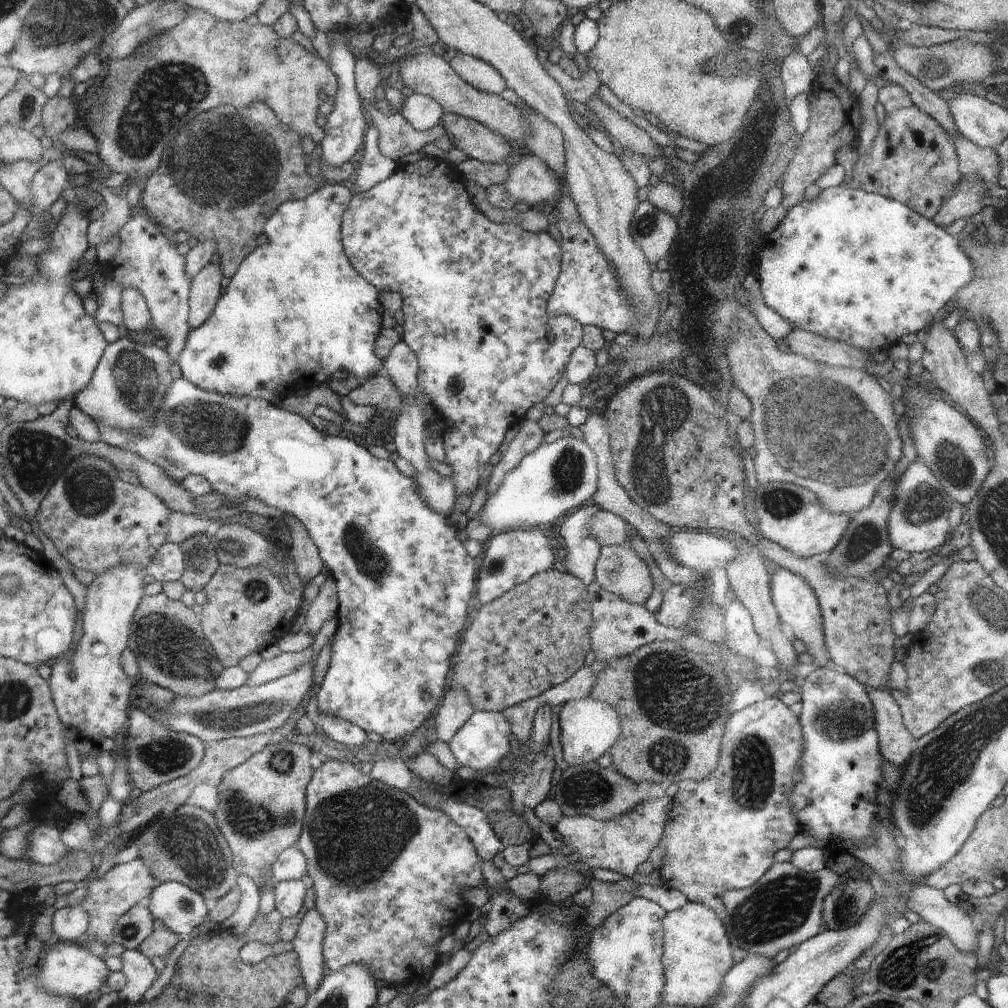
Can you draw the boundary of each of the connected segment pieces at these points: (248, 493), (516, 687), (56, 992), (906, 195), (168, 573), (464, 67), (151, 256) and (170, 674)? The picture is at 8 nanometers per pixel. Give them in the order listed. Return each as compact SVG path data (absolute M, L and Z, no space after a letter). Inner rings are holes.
M184 376L180 379L174 379L174 384L170 386L168 396L164 400L164 408L160 412L158 426L150 433L138 434L134 430L114 428L114 426L104 424L104 422L98 426L101 432L100 440L108 442L116 448L134 451L152 463L170 460L172 464L184 468L190 474L205 476L213 484L216 491L220 491L227 498L231 498L237 503L242 500L256 498L264 504L268 504L268 506L274 506L284 515L294 516L296 520L302 522L312 542L318 548L322 562L327 566L329 574L335 580L339 600L338 625L333 636L331 661L316 696L318 712L332 714L332 716L338 716L342 720L348 720L358 728L365 730L377 741L406 738L406 736L410 736L412 732L416 732L424 726L422 722L432 714L434 706L438 704L438 698L444 694L444 682L446 682L446 676L448 676L448 670L450 670L450 656L456 650L460 632L462 632L464 622L466 622L468 602L470 602L470 596L474 592L476 568L474 568L474 560L466 554L464 546L458 544L456 534L454 534L456 528L448 526L450 514L446 516L446 522L442 526L442 514L436 512L434 508L430 508L422 500L421 489L418 488L416 481L410 476L404 476L396 467L394 460L376 458L368 452L366 447L358 445L354 440L347 437L342 438L336 434L320 432L302 416L284 410L267 400L210 392L196 386L196 384L192 384Z
M548 568L534 575L527 583L512 587L492 603L483 604L476 618L471 620L458 648L458 656L454 656L451 688L458 686L466 690L475 711L502 711L542 695L550 686L564 683L581 670L590 650L592 609L593 599L589 596L589 589L567 571Z
M62 940L50 948L46 964L40 970L38 984L52 996L72 996L72 998L78 999L90 992L98 992L104 984L108 984L110 974L112 971L106 964L106 958L88 950L80 942Z
M916 105L886 112L884 122L880 124L876 137L868 147L868 152L860 153L854 165L854 178L857 178L861 183L860 189L901 201L908 208L913 208L917 213L921 213L922 216L930 220L936 216L942 200L948 198L948 194L960 182L958 156L950 142L950 136L946 134L943 126L940 126Z
M169 541L158 550L154 562L146 570L161 582L182 580L188 568L187 556L182 545Z
M460 53L452 58L450 64L455 73L477 91L500 95L508 87L505 77L478 57Z
M137 211L130 219L130 222L122 228L119 237L122 240L121 247L117 255L107 263L113 269L111 275L107 277L107 283L102 294L102 304L98 309L96 319L115 325L125 324L124 292L128 288L138 288L149 302L155 326L162 332L162 336L169 340L167 349L170 356L173 357L173 362L179 362L182 352L186 350L190 333L194 329L190 324L193 278L190 278L188 274L188 257L178 250L178 245L174 246L174 242L162 232L158 221L155 221L150 214L146 216L146 214L140 214Z
M165 593L145 595L141 607L134 619L134 631L131 632L129 648L132 649L138 660L144 683L150 682L173 690L182 696L204 696L216 689L220 674L226 670L224 662L218 658L214 645L208 640L203 628L201 616L196 614L192 607L186 606L182 600L173 600Z

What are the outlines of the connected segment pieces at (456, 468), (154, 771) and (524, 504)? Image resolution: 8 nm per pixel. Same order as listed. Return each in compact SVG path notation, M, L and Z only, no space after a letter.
M429 156L414 163L401 164L396 168L394 174L381 183L373 186L369 191L354 194L348 208L344 210L341 220L341 241L344 252L350 264L356 269L360 276L365 277L370 284L374 285L378 292L396 292L401 296L402 312L404 314L404 325L399 329L401 340L416 354L418 359L418 384L424 393L425 399L434 400L434 406L438 406L444 416L448 416L450 426L441 435L444 443L444 462L452 468L452 484L456 490L456 506L453 511L464 511L467 499L481 486L486 473L486 464L496 451L503 449L506 440L505 436L510 426L520 424L524 421L526 414L532 406L542 403L544 398L558 380L564 376L564 370L568 366L570 354L582 345L584 339L584 326L573 316L570 322L554 322L550 316L549 300L552 298L552 282L557 284L560 278L560 258L562 258L562 247L558 244L548 231L529 232L522 226L511 223L502 223L490 220L482 212L474 208L475 204L470 200L469 192L466 192L465 181L457 167L446 161L437 160Z
M134 705L131 706L130 734L126 749L128 760L130 760L129 772L133 782L142 792L152 791L163 784L194 772L204 762L210 745L198 736L168 728L166 723L156 719L154 713L140 710L140 707Z
M566 435L562 439L549 444L542 444L528 456L524 456L520 464L510 470L504 477L502 486L489 496L477 513L482 524L488 524L494 530L537 528L540 524L553 524L560 516L566 516L582 504L593 498L597 488L598 467L596 454L584 440Z

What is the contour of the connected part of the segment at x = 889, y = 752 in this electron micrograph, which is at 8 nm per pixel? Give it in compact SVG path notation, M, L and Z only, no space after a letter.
M869 688L868 693L876 713L876 728L881 736L882 754L894 766L904 764L914 750L916 739L904 726L898 704L886 690Z

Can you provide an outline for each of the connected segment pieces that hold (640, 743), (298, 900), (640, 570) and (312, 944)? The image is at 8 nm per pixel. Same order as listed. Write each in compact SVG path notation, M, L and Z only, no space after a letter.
M670 640L654 641L638 648L633 655L609 660L599 672L590 697L608 702L621 717L621 736L609 754L614 768L632 782L638 784L646 780L662 786L683 780L700 782L717 770L724 726L731 714L728 712L730 696L720 692L718 682L696 666L698 658L702 655L696 656Z
M287 880L280 881L276 888L275 909L281 914L282 918L296 917L296 914L302 908L304 898L306 898L306 889L309 886L307 880Z
M629 545L601 546L595 581L626 602L644 605L655 587L648 564Z
M310 909L301 920L296 936L291 940L297 954L306 995L314 994L324 980L327 969L322 956L322 940L326 932L322 915Z

